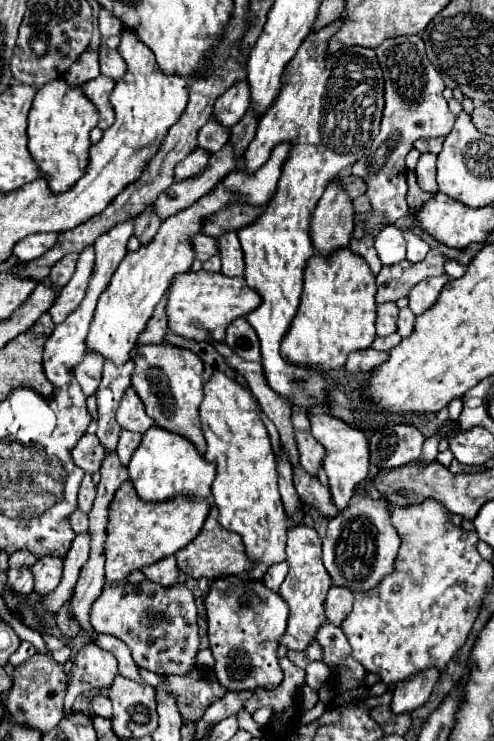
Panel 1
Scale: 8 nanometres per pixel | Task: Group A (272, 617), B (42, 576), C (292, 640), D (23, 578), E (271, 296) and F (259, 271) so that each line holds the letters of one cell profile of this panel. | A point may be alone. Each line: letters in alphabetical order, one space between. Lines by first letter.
A
B
C
D
E F

